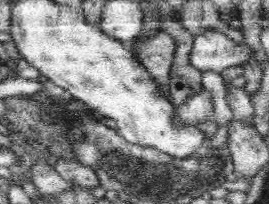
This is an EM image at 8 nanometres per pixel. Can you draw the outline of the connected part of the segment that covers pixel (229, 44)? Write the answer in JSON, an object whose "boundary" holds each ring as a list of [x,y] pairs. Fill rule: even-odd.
{"boundary":[[[211,29],[194,35],[189,63],[202,72],[212,70],[220,74],[225,68],[243,65],[251,59],[253,51],[245,42],[237,44],[223,32]]]}

